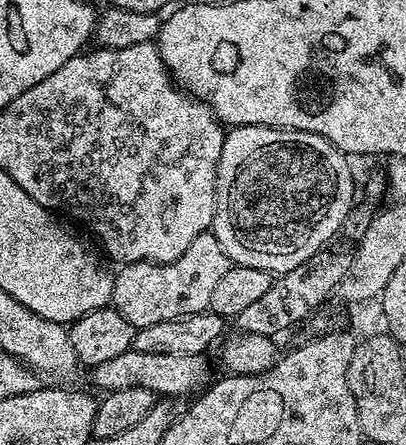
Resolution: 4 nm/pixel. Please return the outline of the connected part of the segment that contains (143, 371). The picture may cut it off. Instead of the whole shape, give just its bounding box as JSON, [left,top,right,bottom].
[91,348,214,398]

